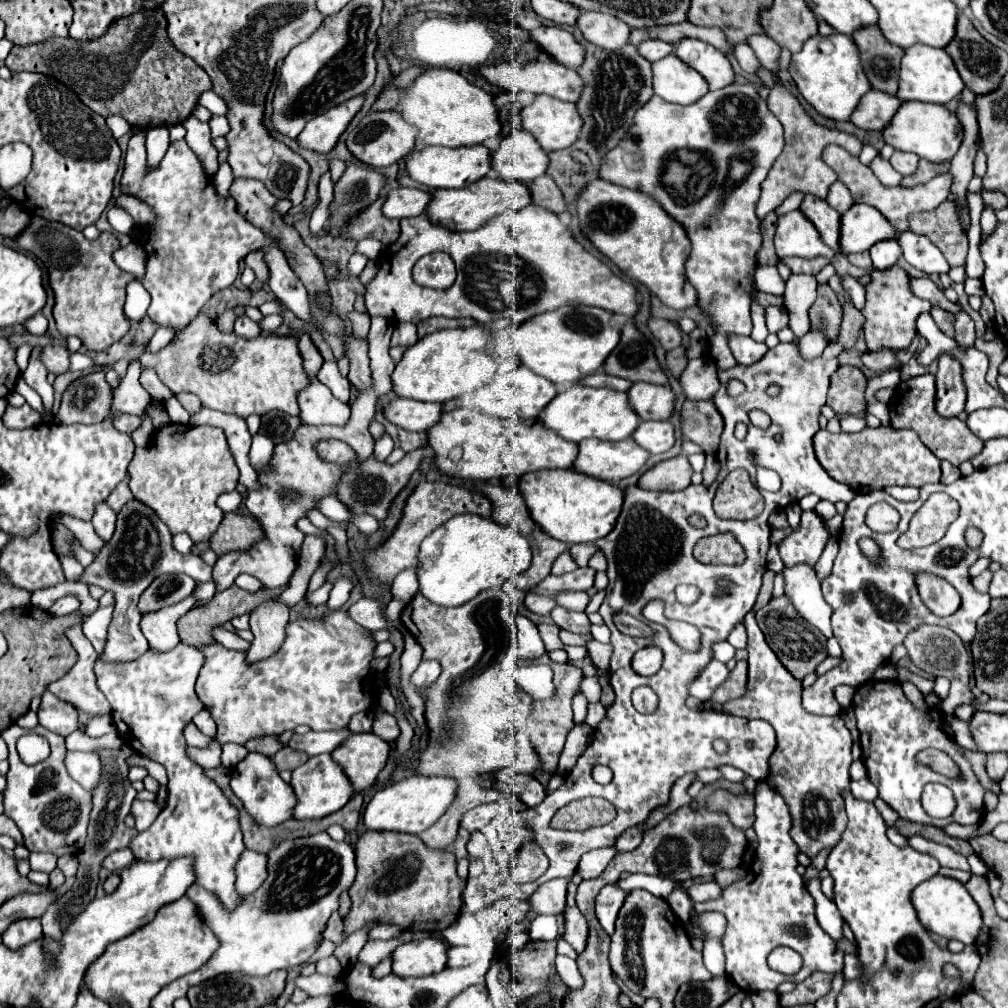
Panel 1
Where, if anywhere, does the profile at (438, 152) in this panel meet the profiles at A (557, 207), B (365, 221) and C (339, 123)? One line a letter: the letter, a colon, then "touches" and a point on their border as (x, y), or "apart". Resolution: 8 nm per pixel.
A: apart
B: apart
C: apart

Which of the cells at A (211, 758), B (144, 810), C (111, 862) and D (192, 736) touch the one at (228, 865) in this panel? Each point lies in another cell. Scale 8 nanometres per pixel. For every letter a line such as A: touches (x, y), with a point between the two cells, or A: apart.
A: touches (193, 759)
B: touches (153, 821)
C: touches (131, 852)
D: touches (183, 732)

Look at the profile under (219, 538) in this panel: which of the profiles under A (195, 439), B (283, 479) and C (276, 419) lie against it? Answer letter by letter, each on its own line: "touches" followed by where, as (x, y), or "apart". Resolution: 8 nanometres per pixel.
A: touches (217, 528)
B: touches (250, 543)
C: apart

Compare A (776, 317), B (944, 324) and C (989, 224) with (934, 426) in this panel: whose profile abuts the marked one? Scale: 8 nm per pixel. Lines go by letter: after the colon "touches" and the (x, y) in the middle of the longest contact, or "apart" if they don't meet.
A: apart
B: apart
C: apart

